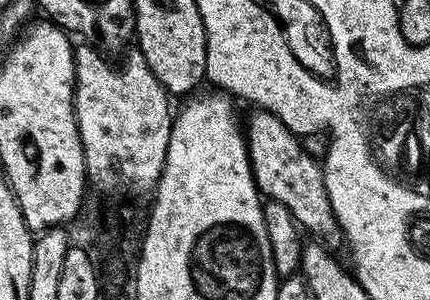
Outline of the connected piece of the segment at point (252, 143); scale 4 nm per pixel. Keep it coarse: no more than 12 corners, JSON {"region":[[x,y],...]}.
{"region":[[271,111],[243,127],[257,190],[341,243],[323,167]]}

